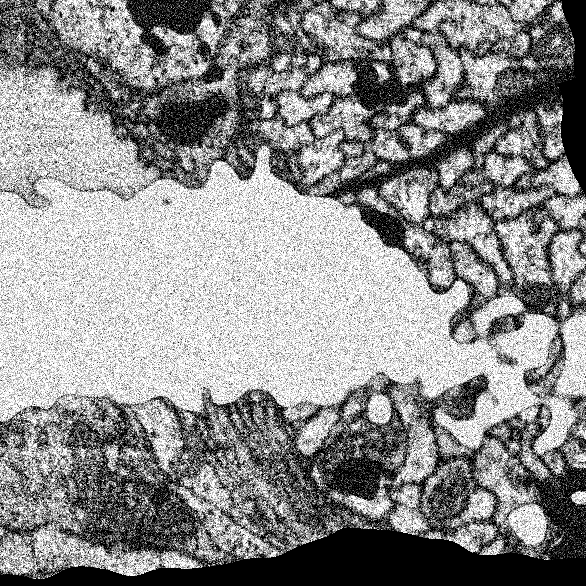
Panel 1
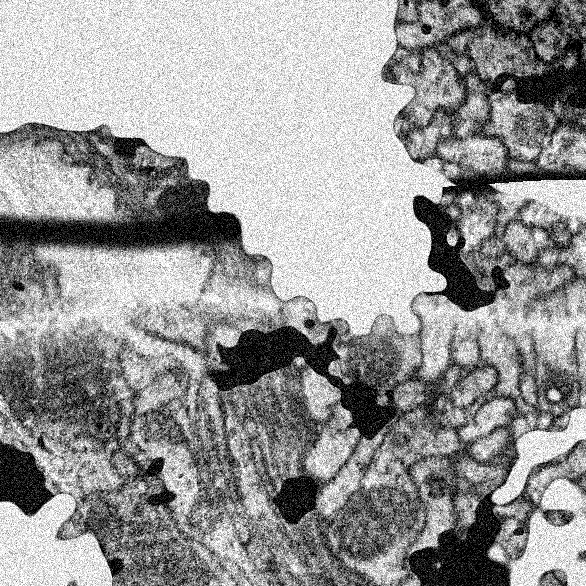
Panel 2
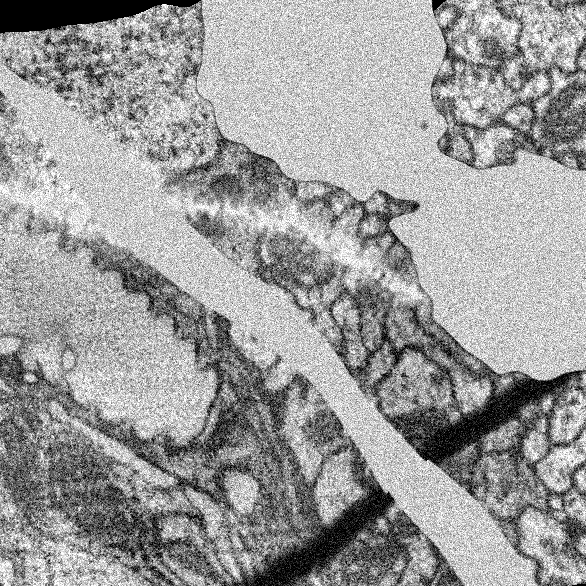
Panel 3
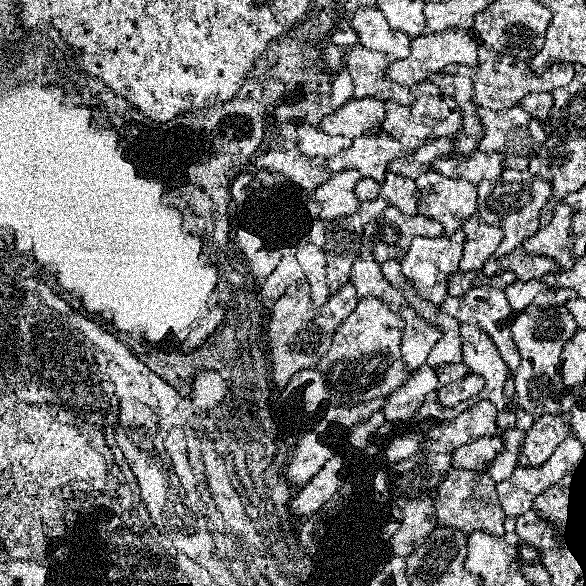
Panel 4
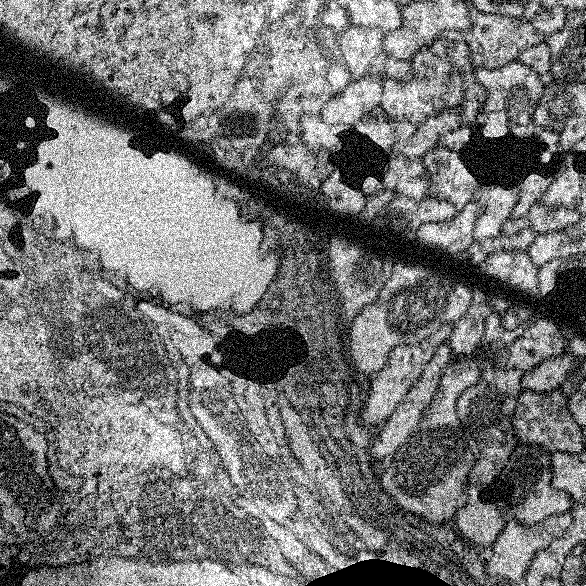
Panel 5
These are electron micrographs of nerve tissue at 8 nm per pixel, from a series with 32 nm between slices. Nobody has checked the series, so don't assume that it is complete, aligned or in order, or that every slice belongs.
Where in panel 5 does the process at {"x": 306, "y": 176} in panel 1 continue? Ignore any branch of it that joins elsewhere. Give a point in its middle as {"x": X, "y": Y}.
{"x": 342, "y": 193}

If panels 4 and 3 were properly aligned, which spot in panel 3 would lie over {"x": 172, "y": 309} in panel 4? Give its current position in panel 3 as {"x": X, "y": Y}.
{"x": 185, "y": 413}

